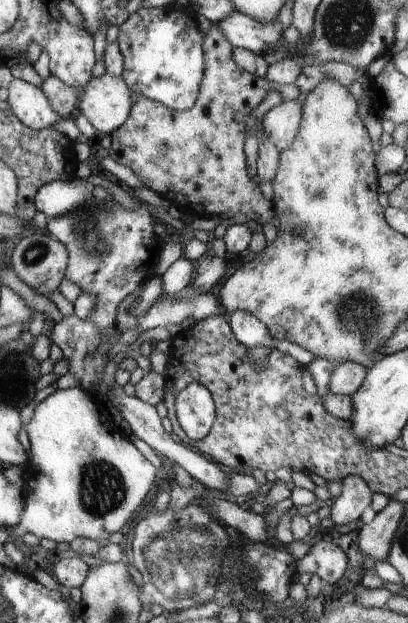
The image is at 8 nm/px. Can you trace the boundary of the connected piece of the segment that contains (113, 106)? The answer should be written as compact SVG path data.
M212 23L212 28L208 30L203 41L206 73L200 86L199 98L191 109L172 110L162 102L133 92L120 75L105 73L92 78L84 94L78 97L76 114L86 117L98 133L111 136L113 146L110 154L121 166L132 170L144 186L156 192L170 205L186 211L192 218L224 215L226 218L232 218L232 214L244 212L259 226L273 222L278 228L280 218L276 204L260 194L258 186L246 172L246 156L244 156L246 122L242 124L238 120L240 116L250 114L260 104L260 100L266 99L270 92L274 91L270 88L271 80L251 74L234 62L231 42L228 42L218 24Z

